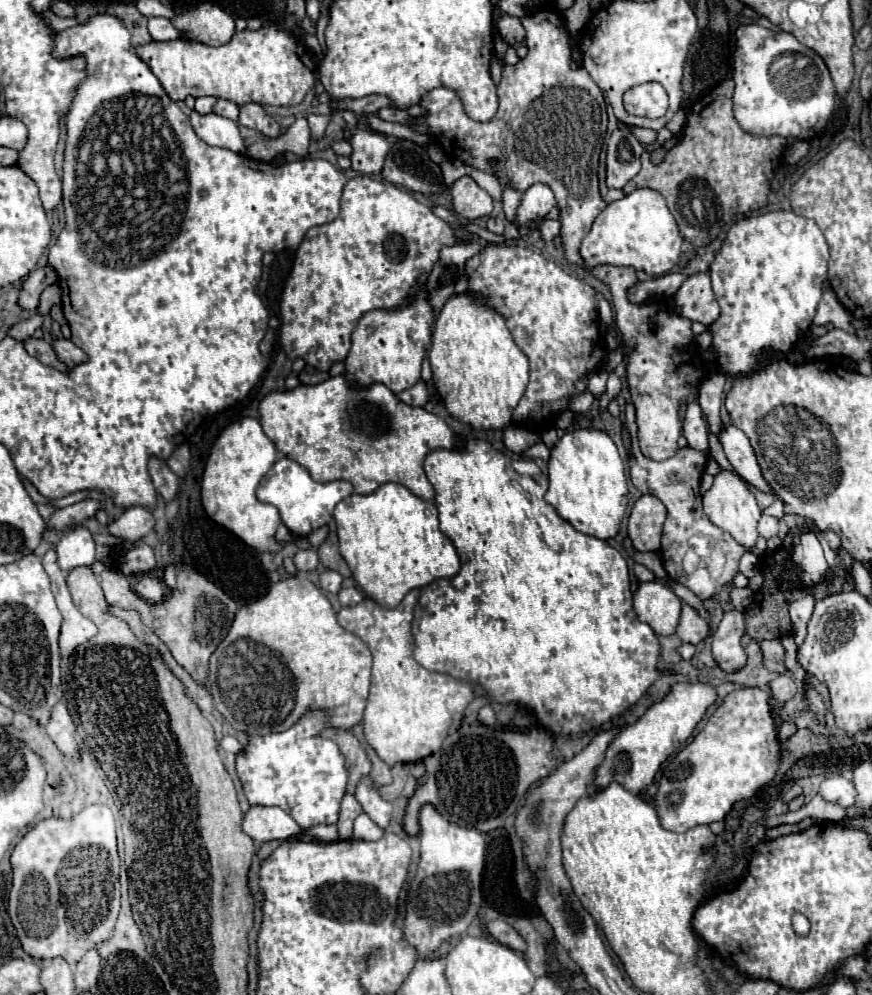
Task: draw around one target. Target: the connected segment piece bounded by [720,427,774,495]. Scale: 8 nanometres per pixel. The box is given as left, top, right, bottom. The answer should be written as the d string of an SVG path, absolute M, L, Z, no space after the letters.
M726 427L720 433L720 443L724 447L724 453L726 453L728 461L734 465L734 469L738 471L738 475L742 479L746 479L750 485L754 485L760 491L774 495L772 487L766 483L766 479L762 475L762 469L758 465L756 453L754 453L748 437L740 429Z

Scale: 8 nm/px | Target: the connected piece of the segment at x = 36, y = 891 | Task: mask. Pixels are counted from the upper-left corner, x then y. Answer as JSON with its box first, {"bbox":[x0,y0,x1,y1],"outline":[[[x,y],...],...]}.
{"bbox":[8,805,120,963],"outline":[[[92,805],[72,819],[50,817],[38,821],[14,847],[10,863],[14,881],[8,899],[8,913],[28,955],[34,959],[64,957],[68,963],[78,963],[90,947],[110,939],[120,911],[120,861],[116,851],[114,815],[108,807]]]}

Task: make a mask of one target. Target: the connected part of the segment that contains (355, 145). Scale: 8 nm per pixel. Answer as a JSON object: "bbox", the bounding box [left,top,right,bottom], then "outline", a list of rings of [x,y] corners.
{"bbox":[350,119,390,175],"outline":[[[360,119],[360,125],[354,129],[354,135],[350,137],[350,145],[354,149],[352,153],[352,169],[360,175],[378,175],[382,171],[384,159],[390,151],[390,143],[378,135],[368,131],[368,123]]]}

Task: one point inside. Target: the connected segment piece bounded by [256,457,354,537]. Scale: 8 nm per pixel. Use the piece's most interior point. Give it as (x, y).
(305, 504)

